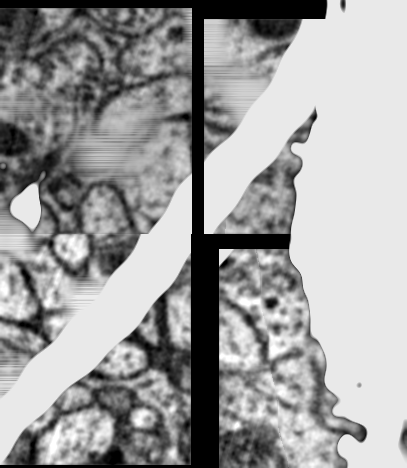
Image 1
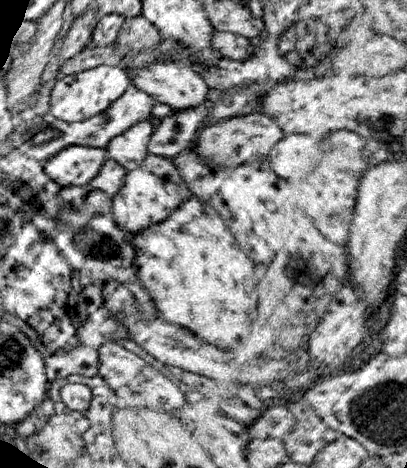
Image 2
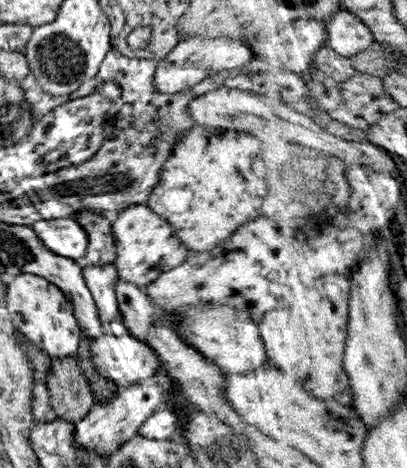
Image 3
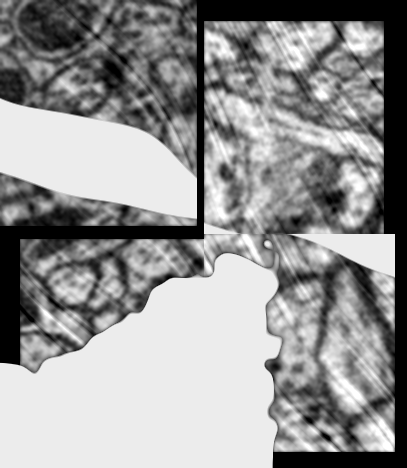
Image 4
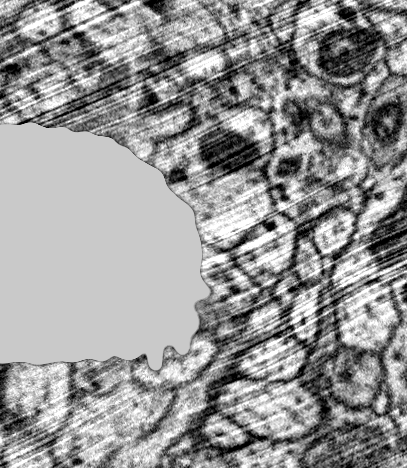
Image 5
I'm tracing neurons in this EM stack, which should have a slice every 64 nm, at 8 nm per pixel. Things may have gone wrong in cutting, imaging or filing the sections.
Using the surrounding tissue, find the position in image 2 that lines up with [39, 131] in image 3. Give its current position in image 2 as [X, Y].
[8, 283]

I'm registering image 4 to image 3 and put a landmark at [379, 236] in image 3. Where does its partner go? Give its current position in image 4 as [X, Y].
[358, 228]

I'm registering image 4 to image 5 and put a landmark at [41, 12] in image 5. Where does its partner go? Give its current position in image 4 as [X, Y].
[360, 33]

